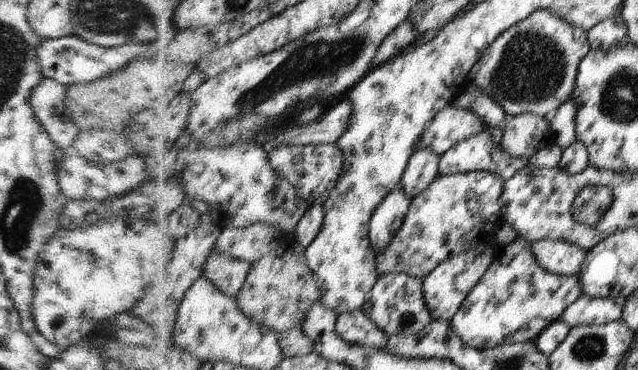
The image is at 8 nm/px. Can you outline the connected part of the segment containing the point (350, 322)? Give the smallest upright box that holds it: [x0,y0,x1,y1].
[336,309,389,349]

